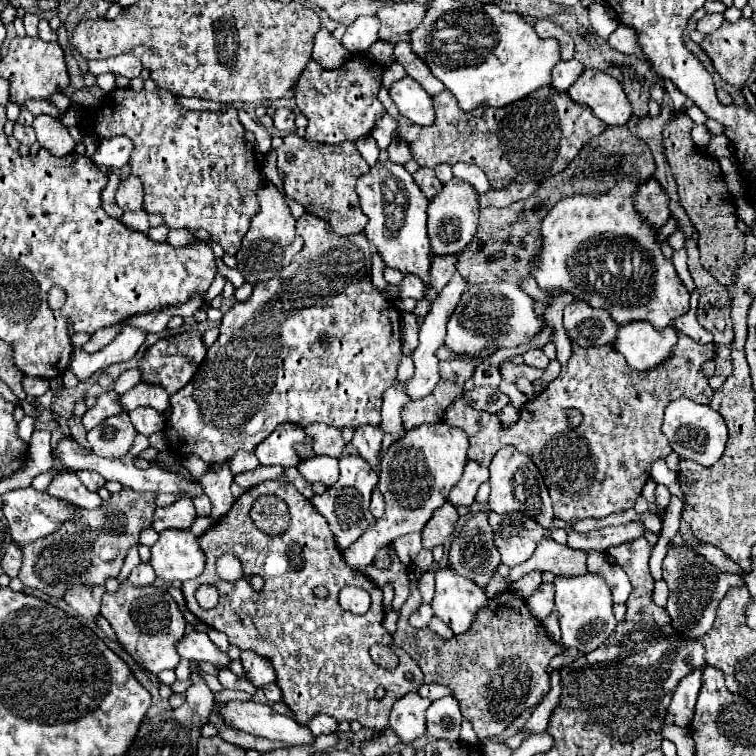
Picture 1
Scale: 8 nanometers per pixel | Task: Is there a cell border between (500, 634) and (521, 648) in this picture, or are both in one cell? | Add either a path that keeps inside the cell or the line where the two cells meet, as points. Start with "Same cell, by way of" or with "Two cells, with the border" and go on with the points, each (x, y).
Same cell, by way of (516, 635)

